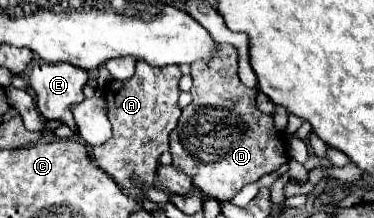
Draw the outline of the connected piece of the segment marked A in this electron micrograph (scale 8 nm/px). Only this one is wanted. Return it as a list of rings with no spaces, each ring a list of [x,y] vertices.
[[[140,61],[136,63],[136,73],[128,81],[110,81],[104,87],[104,97],[106,97],[106,109],[108,109],[108,119],[112,123],[114,135],[108,139],[104,145],[98,145],[92,149],[92,157],[98,163],[102,171],[106,171],[126,193],[134,193],[138,185],[134,183],[134,177],[142,185],[154,185],[156,181],[156,169],[158,169],[158,159],[164,151],[168,151],[168,135],[174,131],[180,119],[180,107],[178,107],[178,81],[182,73],[178,67],[150,67],[148,63]]]

